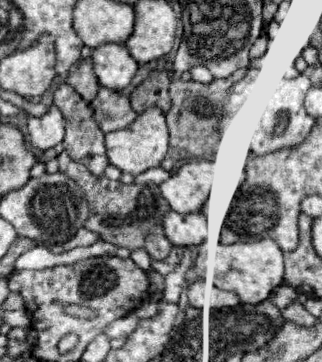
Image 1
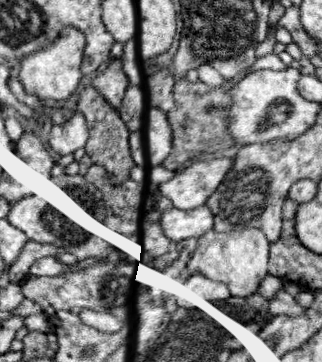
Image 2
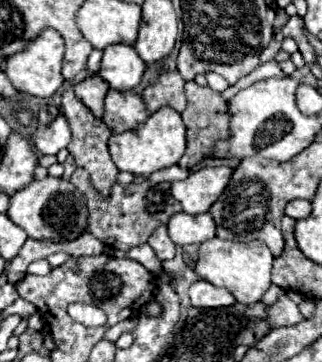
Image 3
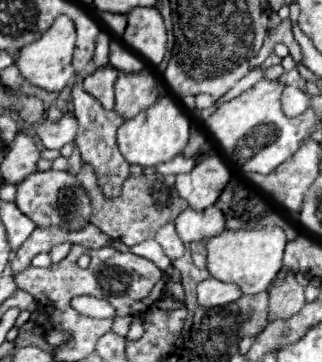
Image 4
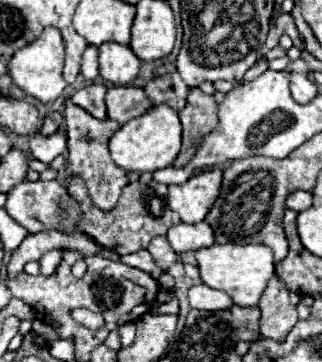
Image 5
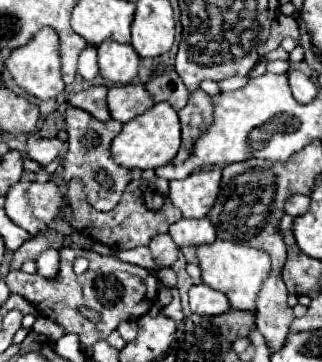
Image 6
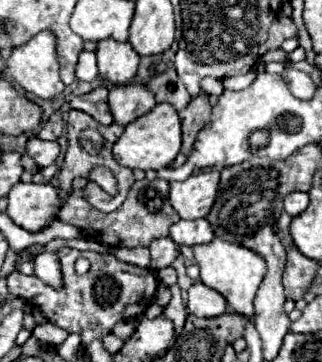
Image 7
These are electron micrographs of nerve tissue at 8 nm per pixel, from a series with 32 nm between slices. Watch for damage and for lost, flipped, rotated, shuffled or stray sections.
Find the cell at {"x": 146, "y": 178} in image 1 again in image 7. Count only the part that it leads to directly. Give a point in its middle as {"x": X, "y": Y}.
{"x": 265, "y": 121}

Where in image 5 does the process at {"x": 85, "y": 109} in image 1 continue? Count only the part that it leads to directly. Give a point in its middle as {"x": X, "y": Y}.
{"x": 89, "y": 156}

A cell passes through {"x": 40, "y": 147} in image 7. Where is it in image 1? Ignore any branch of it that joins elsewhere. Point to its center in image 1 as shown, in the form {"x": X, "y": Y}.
{"x": 46, "y": 132}

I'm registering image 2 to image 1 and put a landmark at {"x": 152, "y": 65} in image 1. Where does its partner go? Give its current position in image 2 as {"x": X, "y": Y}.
{"x": 153, "y": 62}

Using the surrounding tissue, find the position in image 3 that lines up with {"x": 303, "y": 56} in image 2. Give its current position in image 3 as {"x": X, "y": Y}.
{"x": 306, "y": 65}

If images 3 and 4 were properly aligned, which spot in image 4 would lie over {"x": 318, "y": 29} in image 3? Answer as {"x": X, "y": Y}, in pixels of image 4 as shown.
{"x": 310, "y": 31}

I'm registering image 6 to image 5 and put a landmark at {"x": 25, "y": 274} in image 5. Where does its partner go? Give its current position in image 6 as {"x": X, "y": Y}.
{"x": 25, "y": 273}

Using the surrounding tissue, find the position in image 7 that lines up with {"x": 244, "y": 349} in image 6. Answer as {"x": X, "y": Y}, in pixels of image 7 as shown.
{"x": 242, "y": 351}

